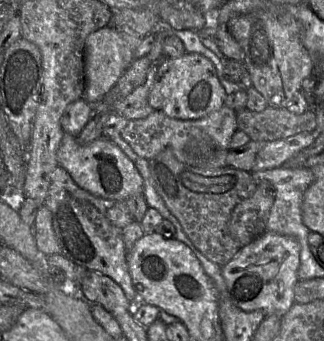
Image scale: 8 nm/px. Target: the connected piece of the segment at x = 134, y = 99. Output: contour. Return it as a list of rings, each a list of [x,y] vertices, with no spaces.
[[[152,65],[147,71],[144,84],[135,88],[129,95],[113,105],[111,111],[127,120],[142,119],[154,111],[148,103],[148,95],[154,83],[157,67]]]

